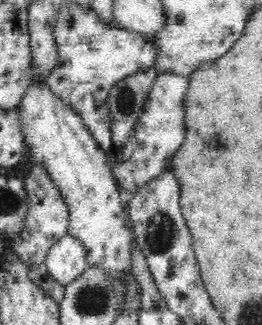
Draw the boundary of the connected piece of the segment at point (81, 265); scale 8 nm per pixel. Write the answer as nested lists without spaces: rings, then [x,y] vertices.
[[[68,234],[60,237],[49,248],[44,261],[50,278],[64,287],[80,278],[87,269],[85,248]]]

